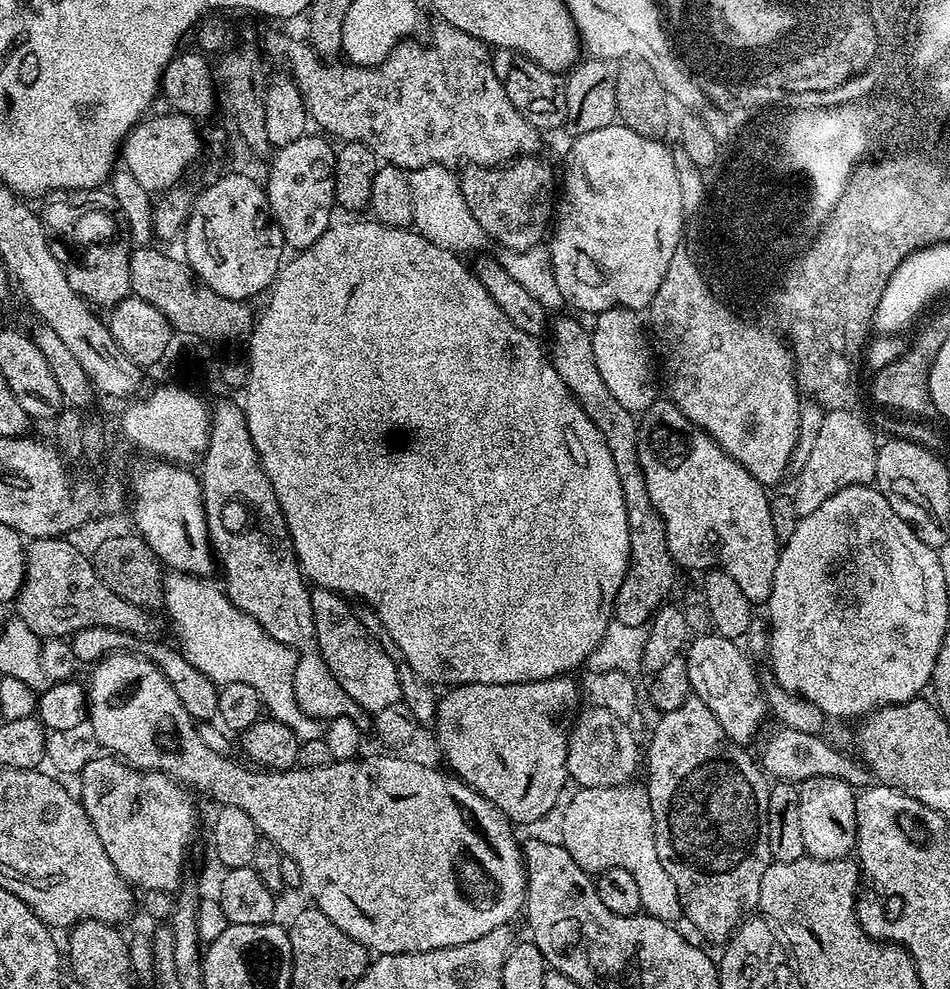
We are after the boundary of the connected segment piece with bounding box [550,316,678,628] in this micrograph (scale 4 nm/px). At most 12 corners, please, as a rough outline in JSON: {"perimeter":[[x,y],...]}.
{"perimeter":[[550,324],[552,365],[606,438],[630,558],[612,604],[643,628],[678,568],[638,462],[638,420],[610,394],[591,331]]}

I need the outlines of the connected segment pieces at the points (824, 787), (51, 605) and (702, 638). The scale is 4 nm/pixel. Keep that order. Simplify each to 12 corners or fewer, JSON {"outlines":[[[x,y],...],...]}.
{"outlines":[[[798,784],[804,851],[843,860],[856,847],[854,788]],[[71,539],[27,545],[15,615],[41,638],[153,635]],[[697,635],[686,649],[695,699],[735,744],[766,716],[741,645]]]}

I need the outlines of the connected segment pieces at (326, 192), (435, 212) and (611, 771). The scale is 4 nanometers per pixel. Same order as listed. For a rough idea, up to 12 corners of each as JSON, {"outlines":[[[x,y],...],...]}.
{"outlines":[[[299,136],[271,157],[268,205],[292,250],[334,220],[336,148]],[[408,172],[415,231],[457,254],[486,237],[457,173]],[[603,703],[567,729],[569,781],[622,786],[642,744]]]}

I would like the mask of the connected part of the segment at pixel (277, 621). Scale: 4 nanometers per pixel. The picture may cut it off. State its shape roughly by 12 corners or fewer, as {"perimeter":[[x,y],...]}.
{"perimeter":[[232,400],[198,468],[222,589],[278,642],[316,637],[309,583]]}

